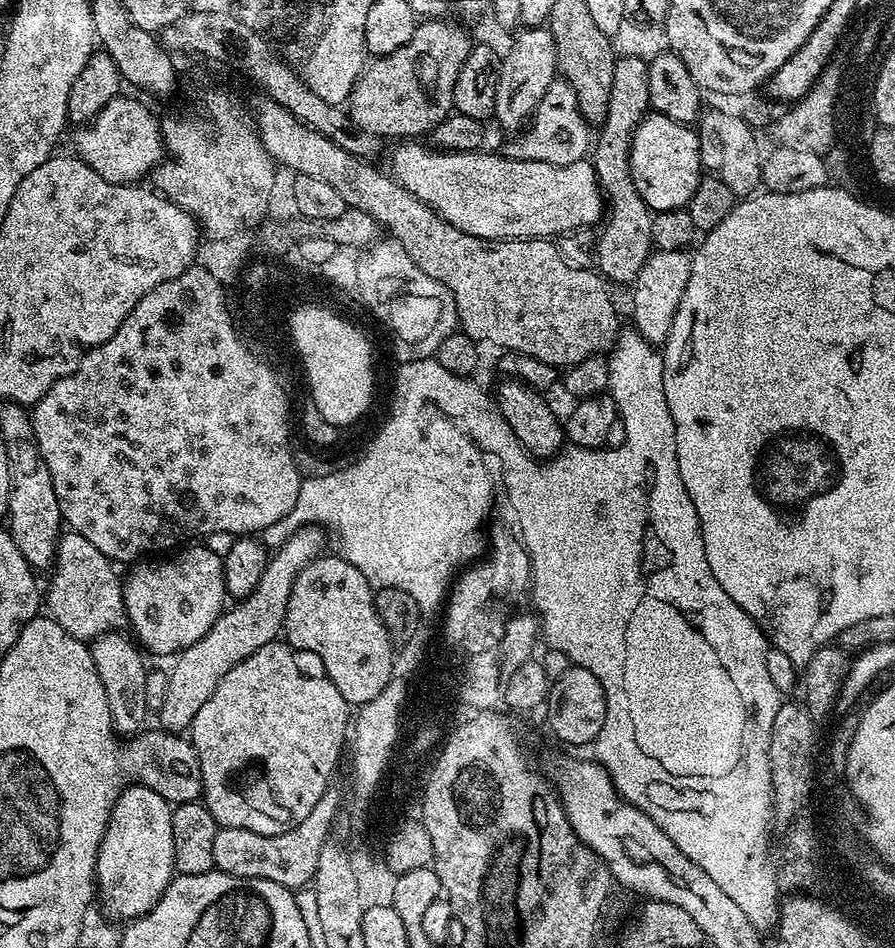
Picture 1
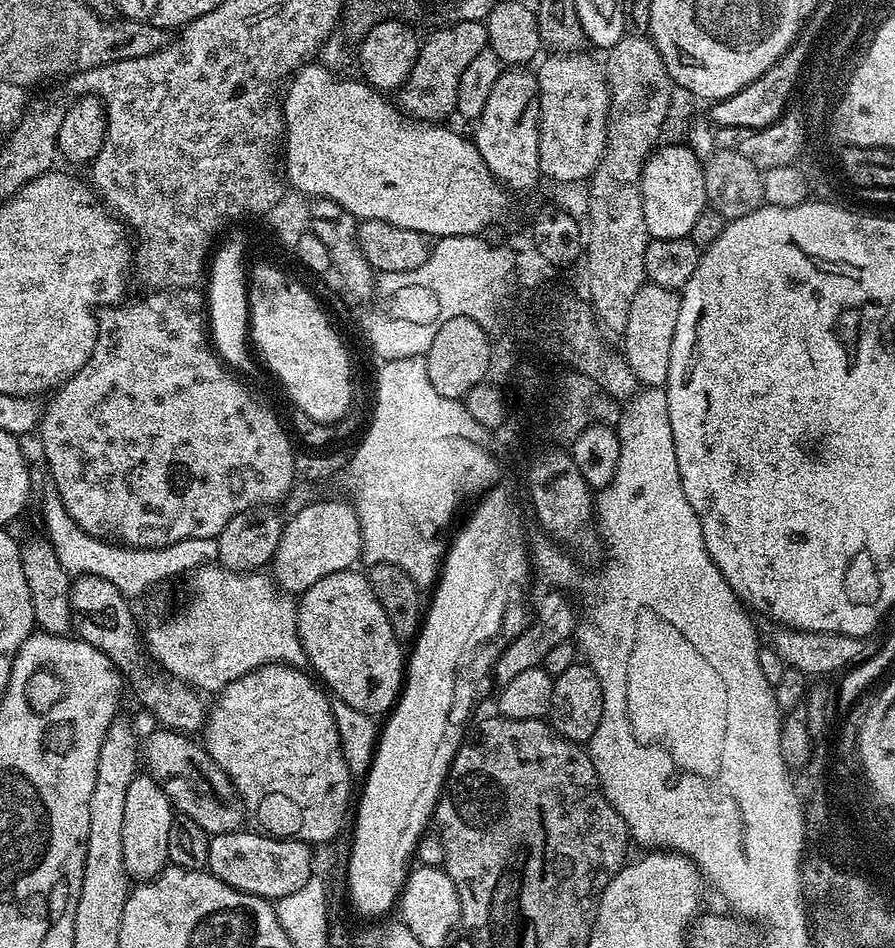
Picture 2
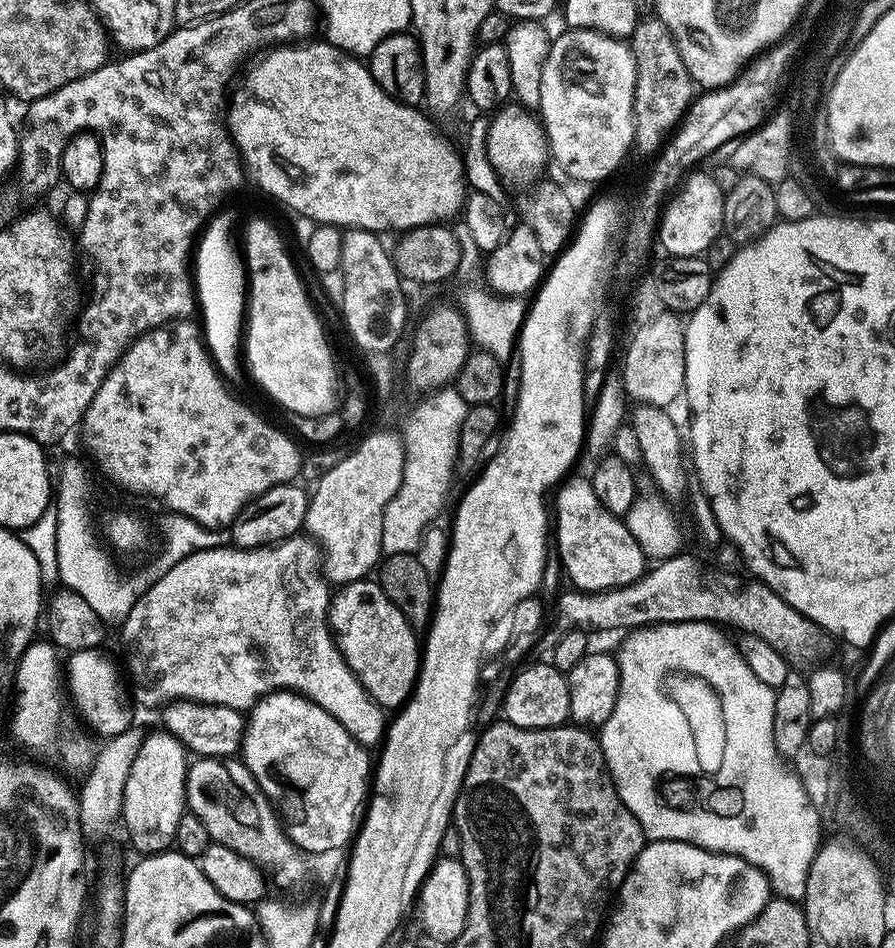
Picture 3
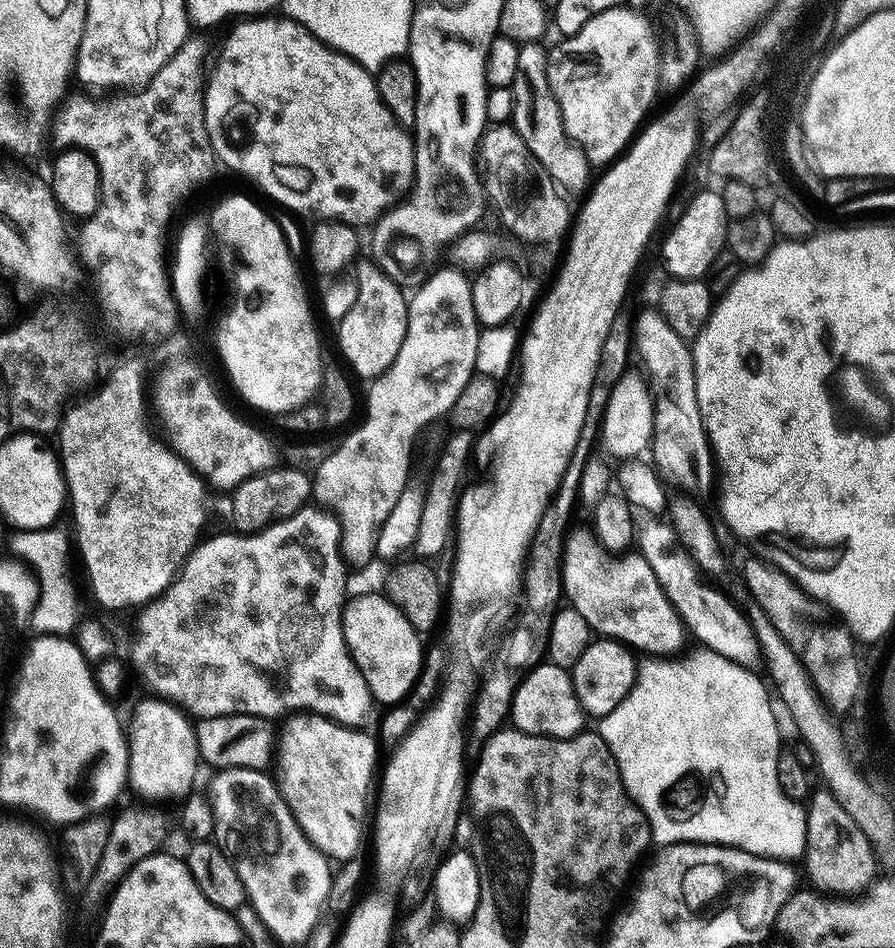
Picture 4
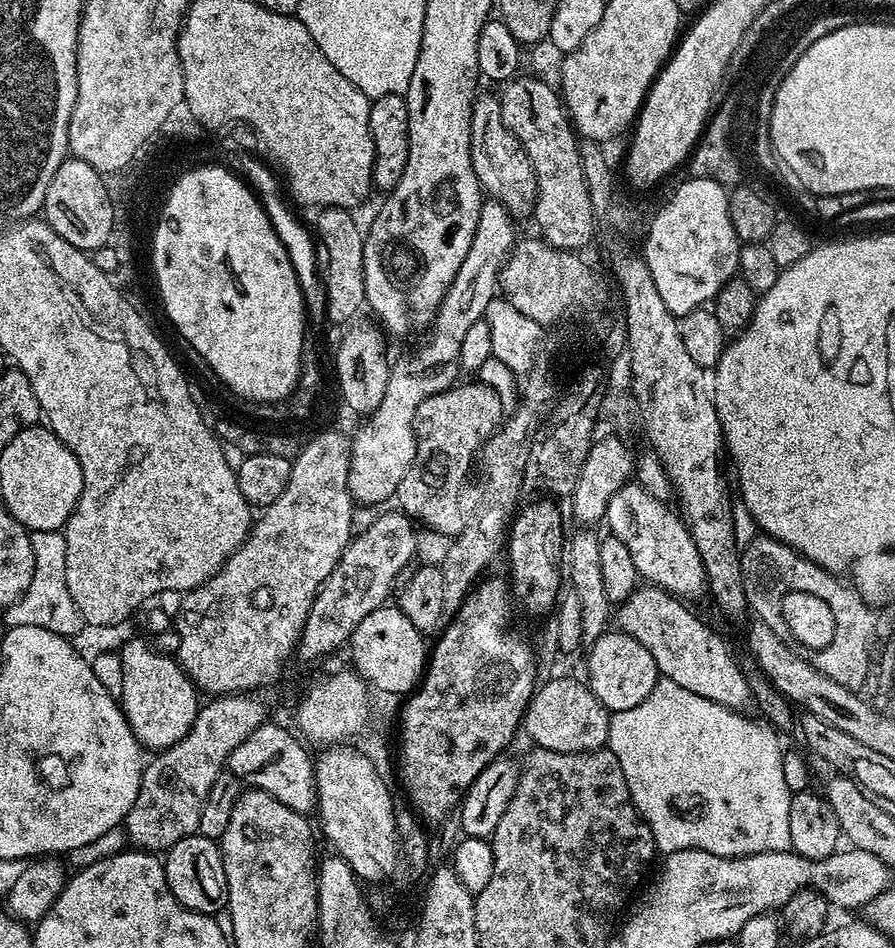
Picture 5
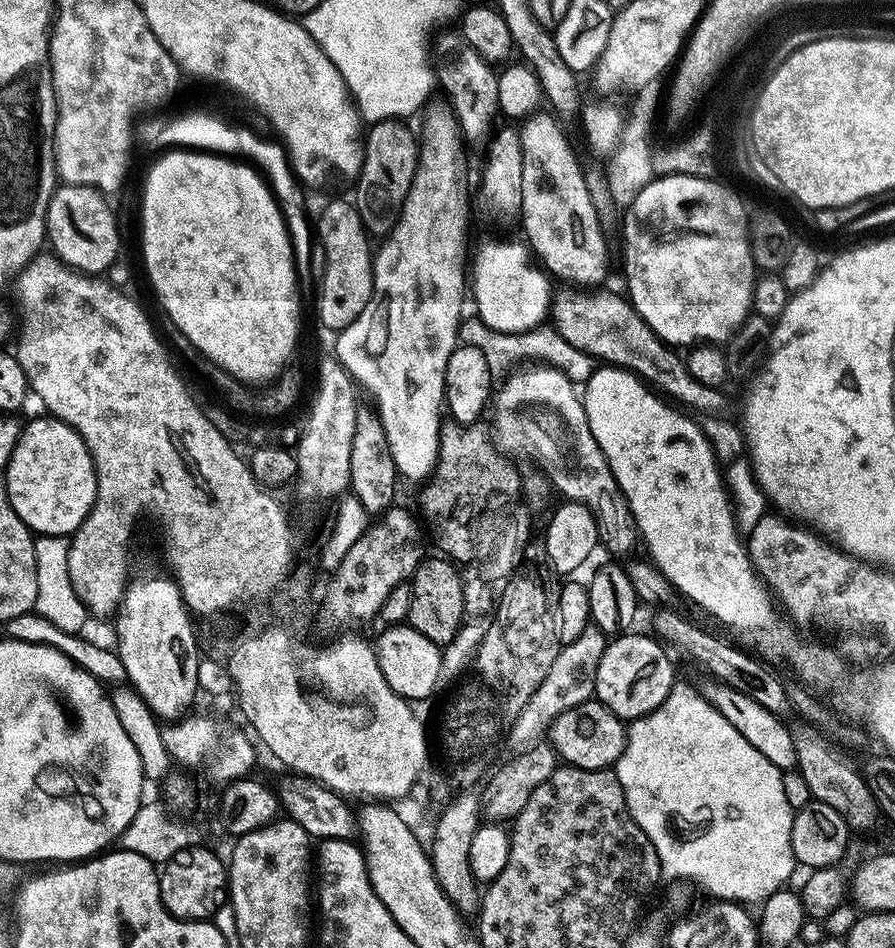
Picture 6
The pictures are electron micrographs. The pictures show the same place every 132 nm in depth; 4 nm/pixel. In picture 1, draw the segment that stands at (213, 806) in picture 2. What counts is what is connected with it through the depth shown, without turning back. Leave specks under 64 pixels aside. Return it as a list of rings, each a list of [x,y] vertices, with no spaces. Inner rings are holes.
[[[163,730],[146,731],[141,731],[132,740],[134,741],[132,752],[130,748],[130,760],[133,765],[137,764],[134,772],[135,775],[136,772],[140,775],[139,783],[143,787],[154,790],[172,806],[199,801],[202,789],[200,787],[200,763],[196,757],[196,749],[183,735],[169,734]]]

